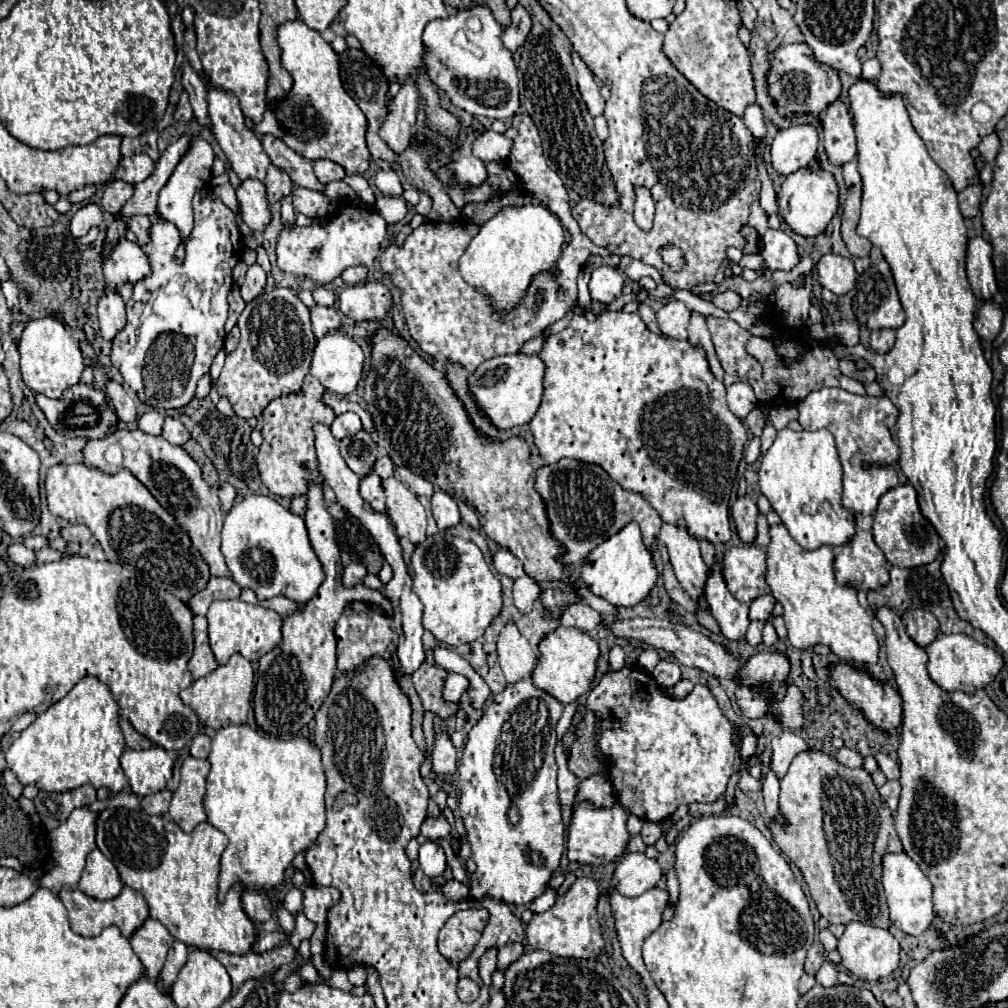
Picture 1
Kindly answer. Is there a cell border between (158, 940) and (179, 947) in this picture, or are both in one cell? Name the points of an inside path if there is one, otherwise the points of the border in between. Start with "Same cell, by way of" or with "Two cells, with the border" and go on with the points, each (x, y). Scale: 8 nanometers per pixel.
Two cells, with the border (164, 991), (161, 973), (164, 969), (170, 946), (175, 939)

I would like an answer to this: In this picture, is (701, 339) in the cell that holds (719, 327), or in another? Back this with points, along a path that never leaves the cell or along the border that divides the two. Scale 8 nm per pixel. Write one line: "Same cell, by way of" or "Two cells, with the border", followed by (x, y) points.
Two cells, with the border (705, 317), (715, 353), (724, 374)

